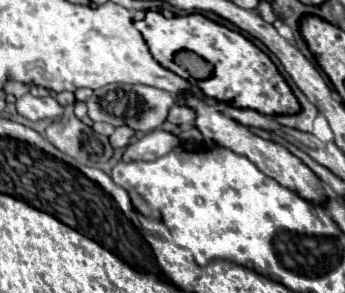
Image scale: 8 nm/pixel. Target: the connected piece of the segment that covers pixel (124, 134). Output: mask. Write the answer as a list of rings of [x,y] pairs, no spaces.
[[[120,126],[120,128],[116,128],[116,132],[110,136],[110,146],[112,146],[114,150],[124,148],[124,146],[128,146],[130,136],[132,136],[132,130],[130,130],[128,126]]]

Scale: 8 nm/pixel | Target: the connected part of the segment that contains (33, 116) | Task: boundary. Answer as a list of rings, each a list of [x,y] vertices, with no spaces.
[[[24,94],[22,98],[16,100],[16,110],[18,114],[22,114],[24,118],[28,120],[54,120],[54,118],[60,118],[64,108],[56,102],[56,98],[52,96],[46,96],[46,98],[36,98],[32,94]]]

